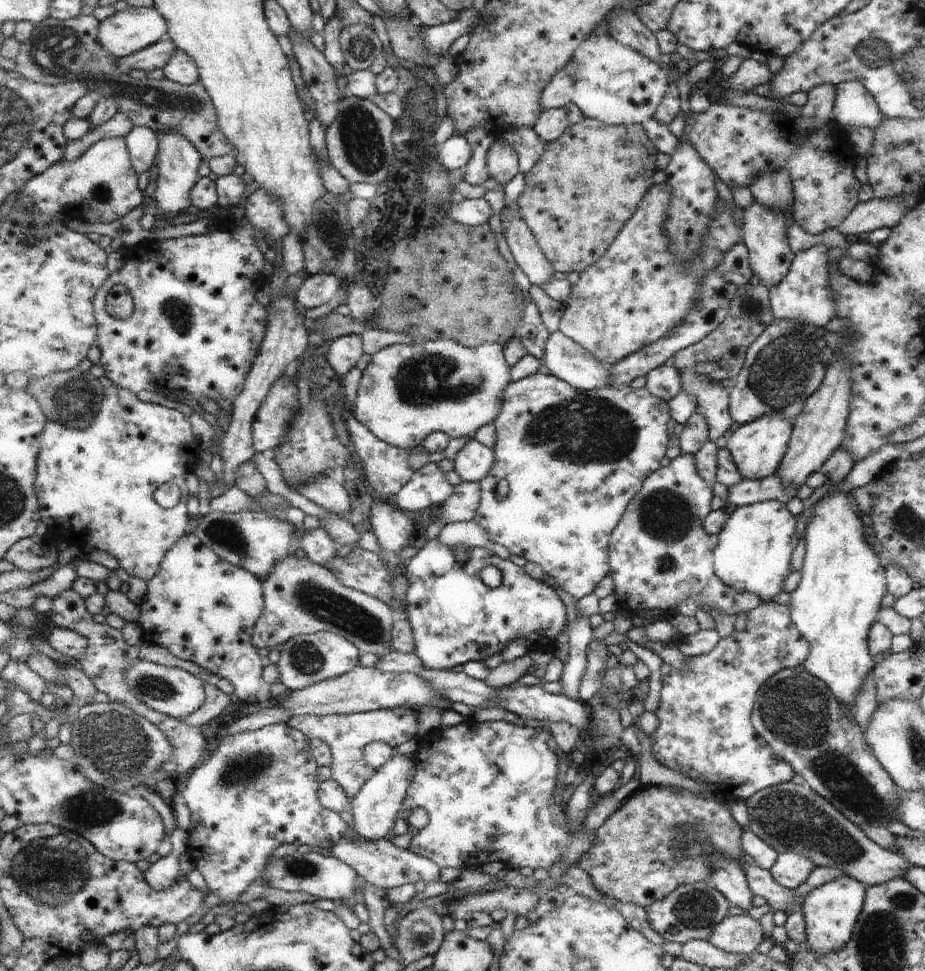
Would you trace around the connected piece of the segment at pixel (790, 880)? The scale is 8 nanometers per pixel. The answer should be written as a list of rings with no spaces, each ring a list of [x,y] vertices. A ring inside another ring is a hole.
[[[785,850],[785,852],[777,854],[775,862],[768,871],[779,886],[791,890],[801,886],[813,868],[815,868],[815,864],[809,862],[805,856]]]

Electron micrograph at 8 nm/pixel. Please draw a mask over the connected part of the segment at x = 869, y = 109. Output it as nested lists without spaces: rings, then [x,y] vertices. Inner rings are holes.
[[[847,81],[835,85],[835,96],[832,96],[832,120],[840,128],[865,127],[873,131],[883,119],[873,96],[859,82]]]

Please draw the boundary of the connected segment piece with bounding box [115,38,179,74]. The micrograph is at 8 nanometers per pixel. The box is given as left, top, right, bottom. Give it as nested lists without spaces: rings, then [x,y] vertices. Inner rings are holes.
[[[165,38],[141,52],[119,58],[115,62],[117,62],[119,70],[125,74],[131,74],[133,70],[142,70],[147,73],[158,68],[165,68],[177,50],[179,50],[179,46],[173,40]]]

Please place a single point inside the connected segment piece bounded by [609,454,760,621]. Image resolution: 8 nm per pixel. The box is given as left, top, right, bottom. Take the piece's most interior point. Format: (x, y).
(658, 555)

